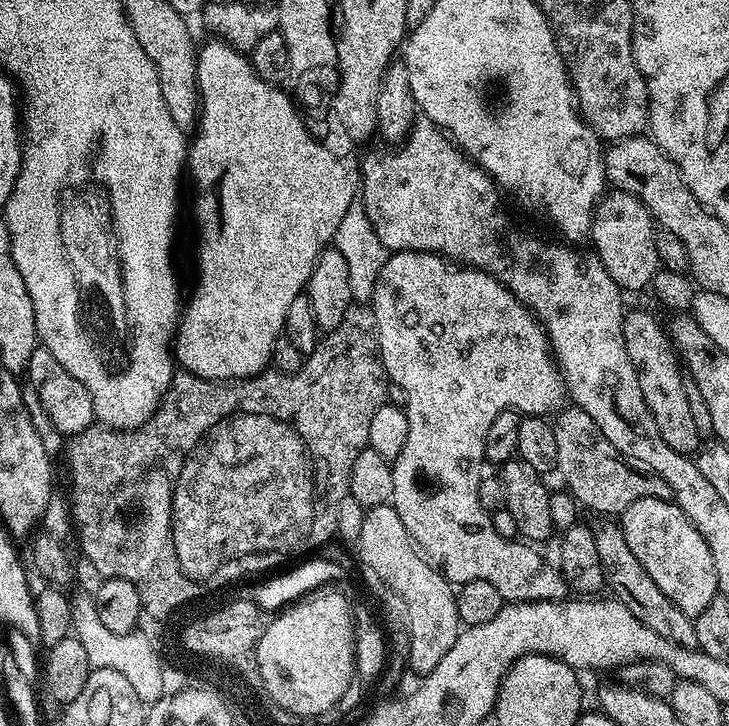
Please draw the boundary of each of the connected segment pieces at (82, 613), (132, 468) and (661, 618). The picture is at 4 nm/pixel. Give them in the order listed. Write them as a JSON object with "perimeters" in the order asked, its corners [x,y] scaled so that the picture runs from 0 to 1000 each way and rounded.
{"perimeters":[[[[104,826],[99,835],[100,872],[117,891],[118,906],[122,919],[154,921],[171,930],[178,938],[178,945],[191,957],[199,971],[207,972],[226,957],[225,926],[218,904],[203,882],[176,882],[174,875],[159,872],[150,861],[143,860],[132,850],[128,836],[121,835],[112,826]]],[[[243,511],[209,574],[192,590],[166,592],[128,587],[92,607],[85,632],[93,643],[93,672],[99,676],[99,716],[104,720],[117,769],[139,788],[139,795],[198,793],[217,770],[214,752],[232,751],[237,672],[252,634],[283,594],[281,585],[274,585],[280,573],[280,545],[274,540],[285,540],[289,534],[294,534],[292,525],[278,523],[265,512]]],[[[834,713],[824,718],[823,723],[812,727],[812,734],[820,747],[820,774],[829,787],[833,814],[840,814],[835,817],[849,826],[853,835],[859,835],[859,840],[864,840],[864,846],[870,846],[870,851],[875,851],[881,862],[892,862],[897,873],[908,873],[908,879],[934,887],[937,893],[955,893],[955,862],[951,850],[936,846],[936,840],[930,840],[930,835],[925,835],[925,829],[919,829],[919,824],[914,824],[914,818],[903,813],[897,796],[892,796],[881,774],[870,769],[870,758],[859,752],[859,741],[849,720]]]]}

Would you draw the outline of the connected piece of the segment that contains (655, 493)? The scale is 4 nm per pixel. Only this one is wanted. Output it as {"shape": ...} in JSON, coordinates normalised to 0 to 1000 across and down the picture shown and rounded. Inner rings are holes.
{"shape":[[[785,559],[770,566],[763,576],[764,579],[760,579],[760,605],[765,613],[763,650],[779,665],[775,667],[778,676],[785,679],[797,701],[807,704],[808,700],[812,705],[829,705],[823,708],[840,713],[859,704],[870,691],[875,691],[875,686],[922,689],[919,669],[914,669],[908,657],[890,653],[857,634],[842,620],[842,614],[837,614],[831,598],[820,592],[815,576],[809,576],[804,565]]]}

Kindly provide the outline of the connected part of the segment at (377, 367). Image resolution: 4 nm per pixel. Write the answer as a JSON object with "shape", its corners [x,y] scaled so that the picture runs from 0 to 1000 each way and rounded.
{"shape":[[[488,421],[479,428],[461,456],[449,459],[433,479],[418,494],[409,515],[387,515],[377,510],[364,510],[355,518],[342,518],[339,523],[325,523],[307,540],[318,555],[320,569],[351,567],[354,572],[373,572],[405,590],[417,606],[431,640],[432,665],[438,676],[444,676],[454,693],[461,693],[477,682],[480,647],[486,647],[486,631],[505,616],[508,581],[513,569],[529,555],[534,525],[529,522],[527,501],[521,497],[521,475],[516,471],[516,439],[509,423]]]}

